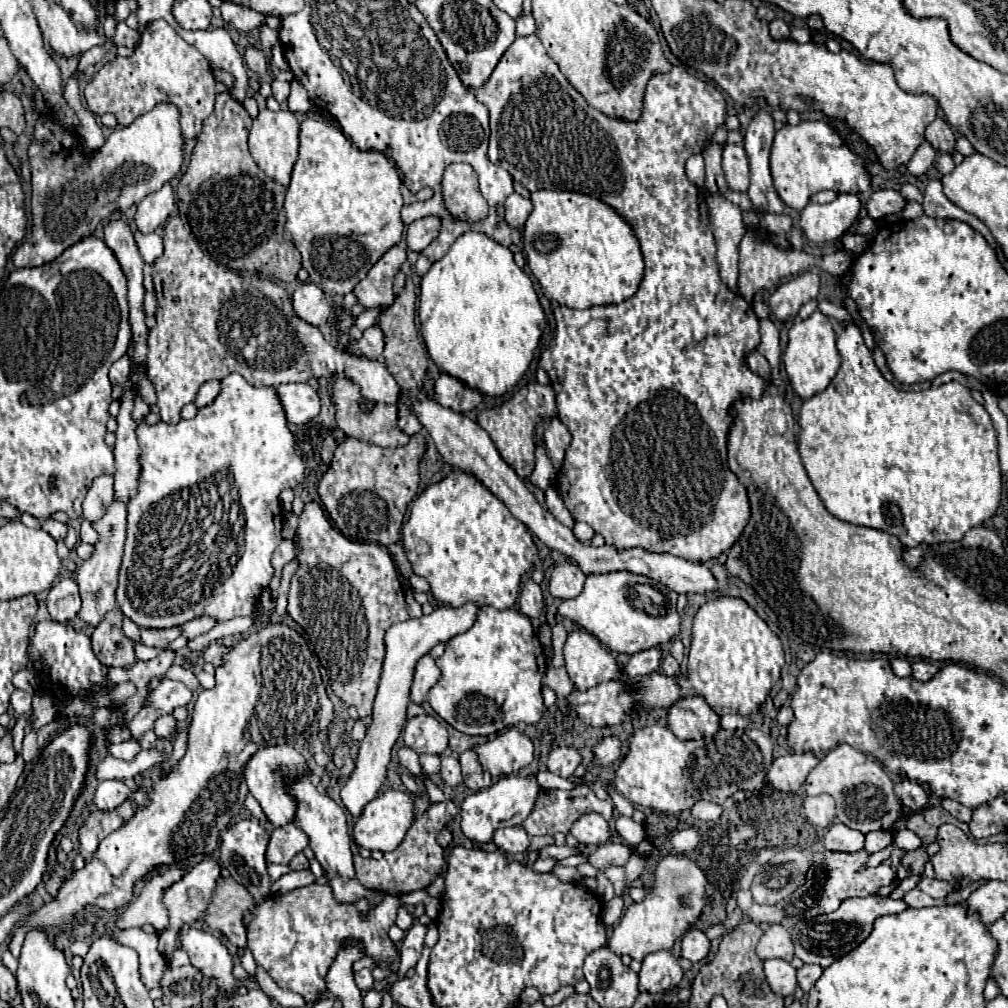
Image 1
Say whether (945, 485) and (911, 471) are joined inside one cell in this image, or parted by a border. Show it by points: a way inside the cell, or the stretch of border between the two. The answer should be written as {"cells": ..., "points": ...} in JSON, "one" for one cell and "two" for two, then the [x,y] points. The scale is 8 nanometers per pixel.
{"cells":"one","points":[[940,480]]}

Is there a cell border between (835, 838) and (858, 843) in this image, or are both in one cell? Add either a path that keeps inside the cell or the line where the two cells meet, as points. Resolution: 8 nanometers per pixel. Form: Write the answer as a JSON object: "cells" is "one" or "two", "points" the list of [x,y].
{"cells":"one","points":[[846,837]]}

